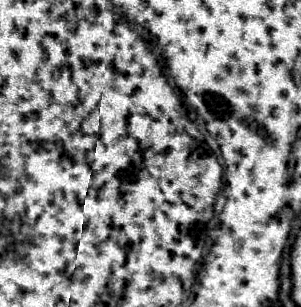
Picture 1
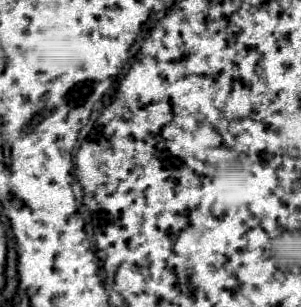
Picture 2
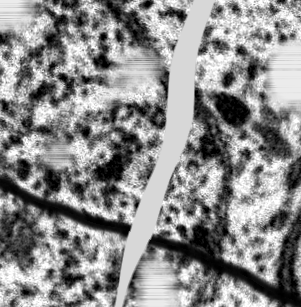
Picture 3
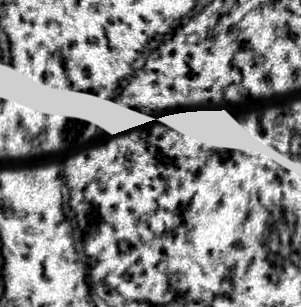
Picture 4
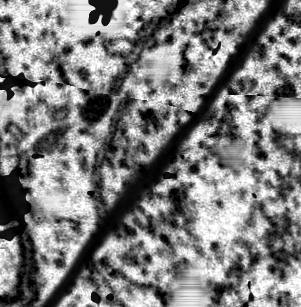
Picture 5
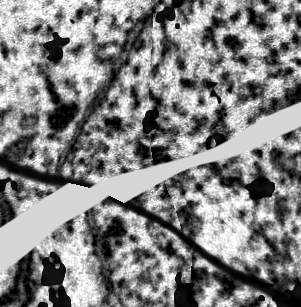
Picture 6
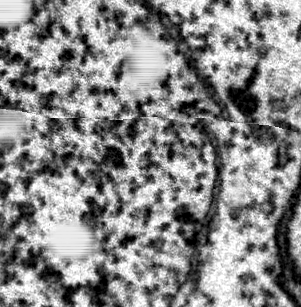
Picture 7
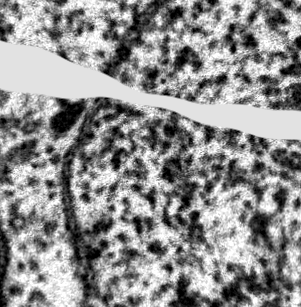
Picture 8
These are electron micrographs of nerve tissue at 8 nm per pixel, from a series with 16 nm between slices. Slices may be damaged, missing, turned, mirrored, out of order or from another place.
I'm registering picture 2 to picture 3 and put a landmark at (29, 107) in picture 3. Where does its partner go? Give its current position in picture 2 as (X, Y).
(253, 96)

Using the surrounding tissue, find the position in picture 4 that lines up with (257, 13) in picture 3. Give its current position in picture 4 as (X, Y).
(56, 1)

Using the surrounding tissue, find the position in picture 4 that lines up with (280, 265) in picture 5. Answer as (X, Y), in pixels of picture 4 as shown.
(276, 271)

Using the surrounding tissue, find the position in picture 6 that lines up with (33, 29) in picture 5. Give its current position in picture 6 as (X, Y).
(21, 42)

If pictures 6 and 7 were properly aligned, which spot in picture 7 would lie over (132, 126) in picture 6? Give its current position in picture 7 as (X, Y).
(168, 106)

